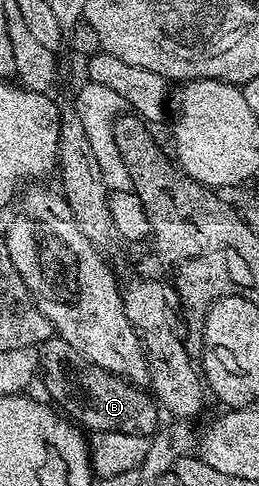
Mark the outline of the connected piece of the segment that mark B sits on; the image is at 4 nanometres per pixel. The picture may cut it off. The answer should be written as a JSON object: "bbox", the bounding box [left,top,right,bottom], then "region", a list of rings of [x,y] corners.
{"bbox":[36,338,159,437],"region":[[[57,338],[45,340],[38,345],[36,351],[40,384],[42,380],[47,394],[51,396],[49,399],[83,429],[91,433],[123,432],[149,437],[159,427],[159,405],[147,391],[142,392],[144,390],[141,387],[105,372],[100,366],[90,364],[63,340]]]}

